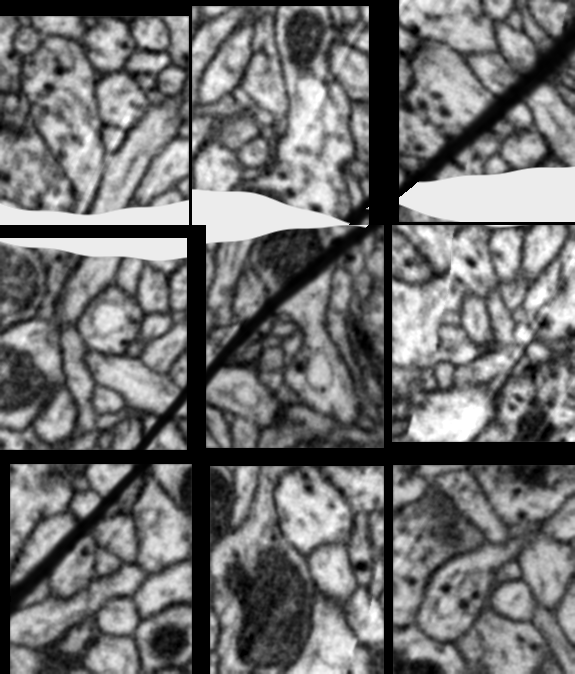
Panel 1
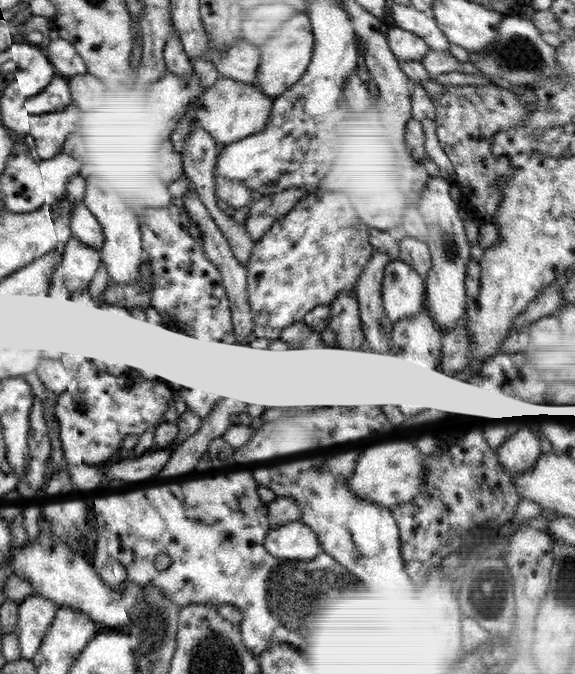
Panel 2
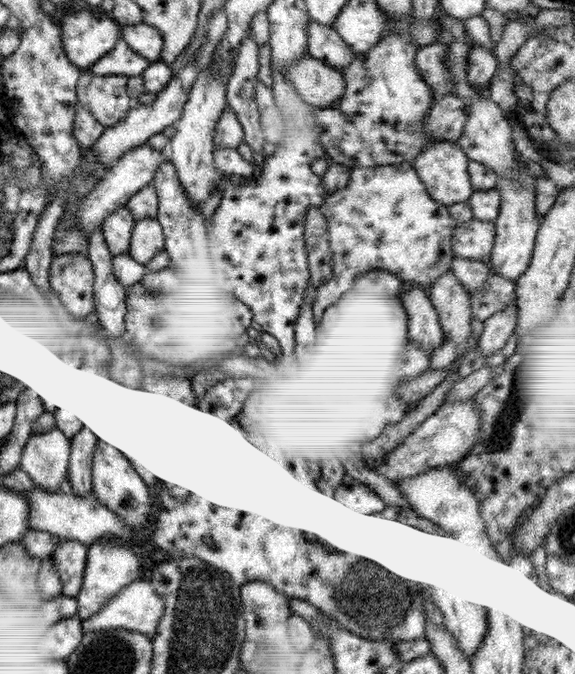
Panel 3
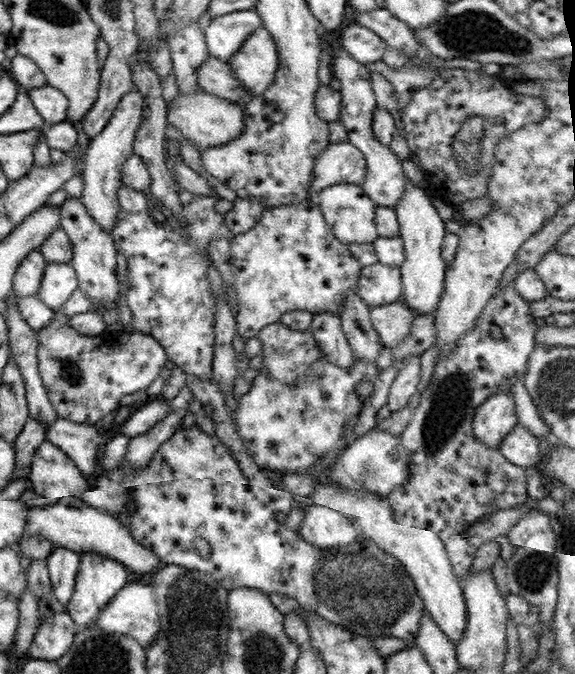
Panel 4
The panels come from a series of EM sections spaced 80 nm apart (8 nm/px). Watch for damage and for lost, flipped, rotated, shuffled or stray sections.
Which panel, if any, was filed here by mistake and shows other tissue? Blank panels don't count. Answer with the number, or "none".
none

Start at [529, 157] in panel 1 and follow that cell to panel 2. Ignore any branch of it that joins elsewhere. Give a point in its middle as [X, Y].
[402, 289]

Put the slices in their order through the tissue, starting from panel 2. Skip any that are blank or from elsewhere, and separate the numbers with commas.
2, 4, 3, 1

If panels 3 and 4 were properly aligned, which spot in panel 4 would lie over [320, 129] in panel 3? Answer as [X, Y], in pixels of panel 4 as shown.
[229, 172]

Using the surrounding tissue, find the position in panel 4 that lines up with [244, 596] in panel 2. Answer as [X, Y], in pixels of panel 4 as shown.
[288, 583]

